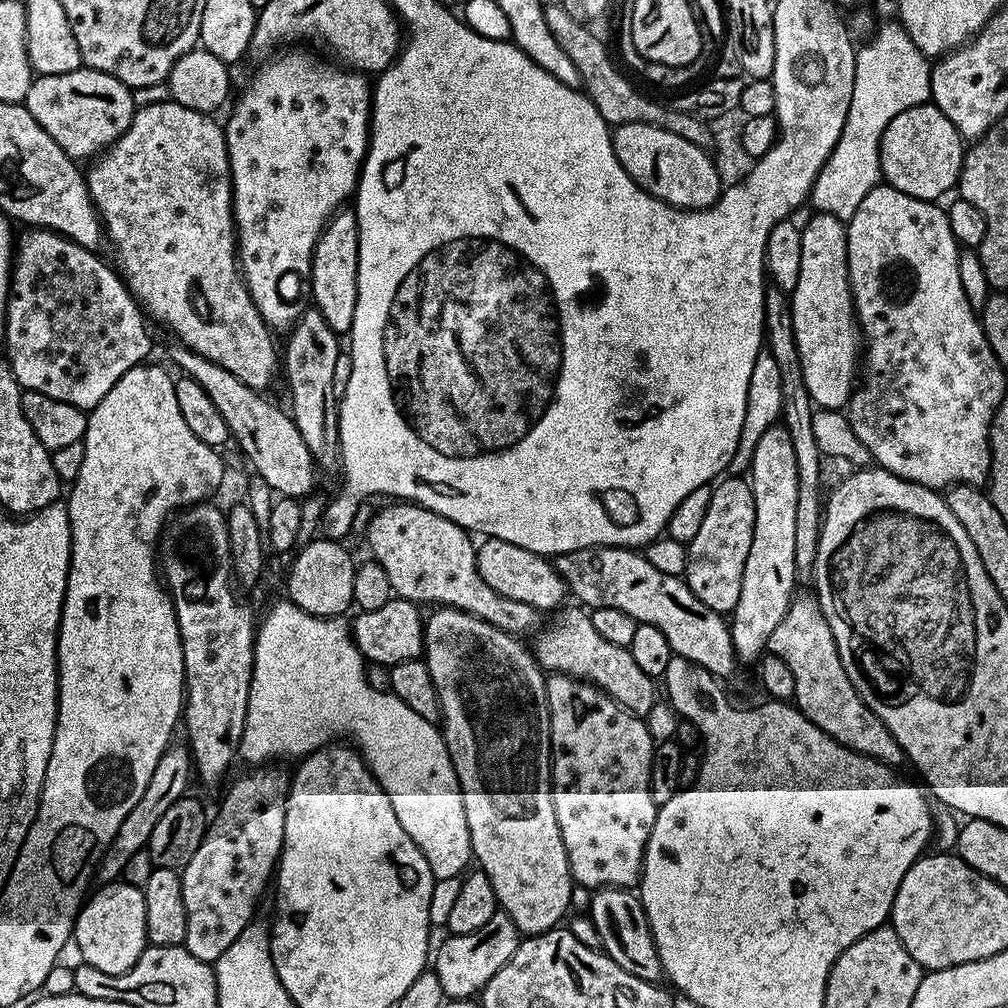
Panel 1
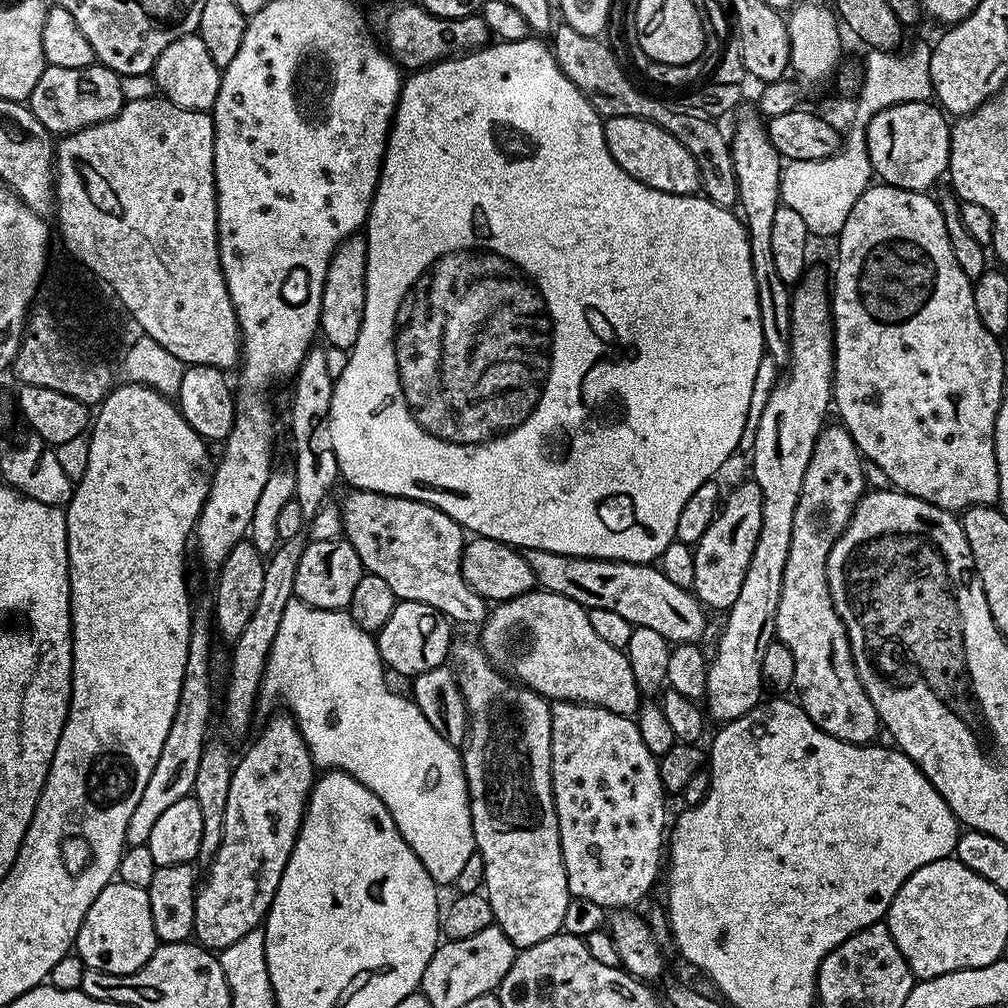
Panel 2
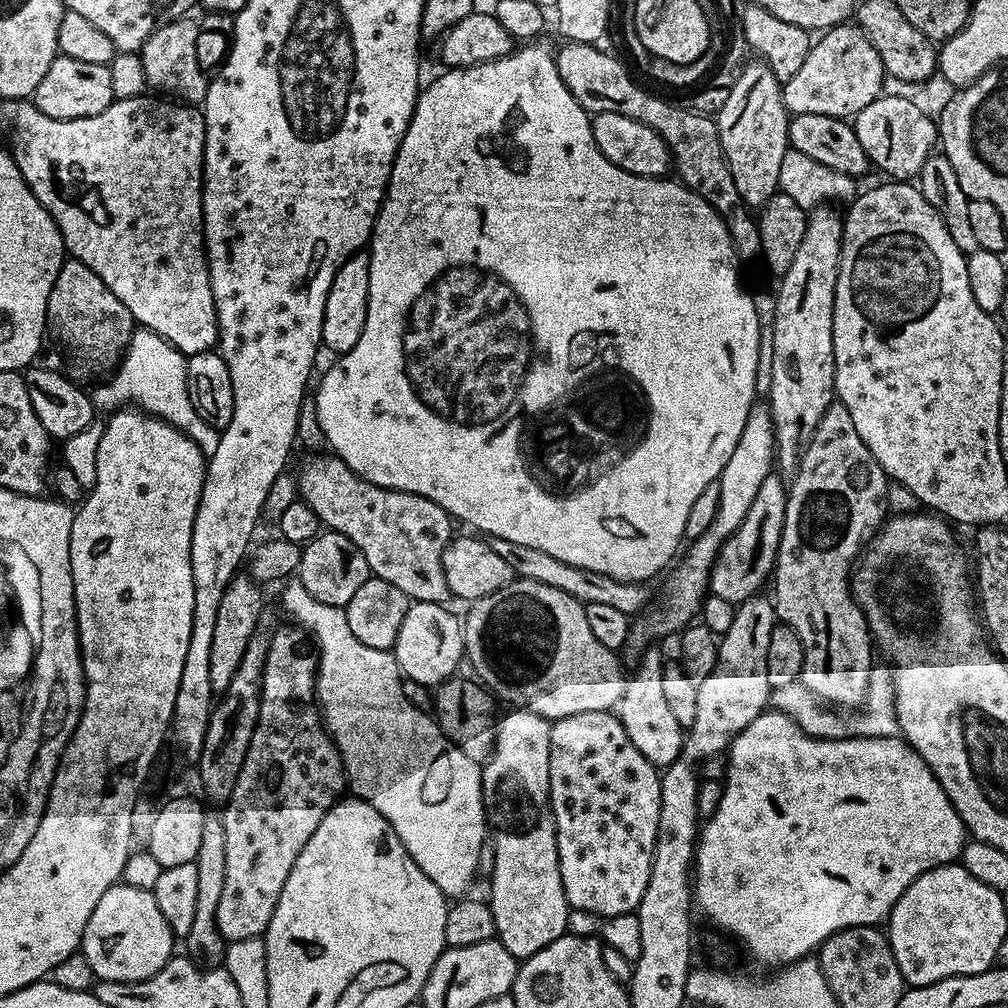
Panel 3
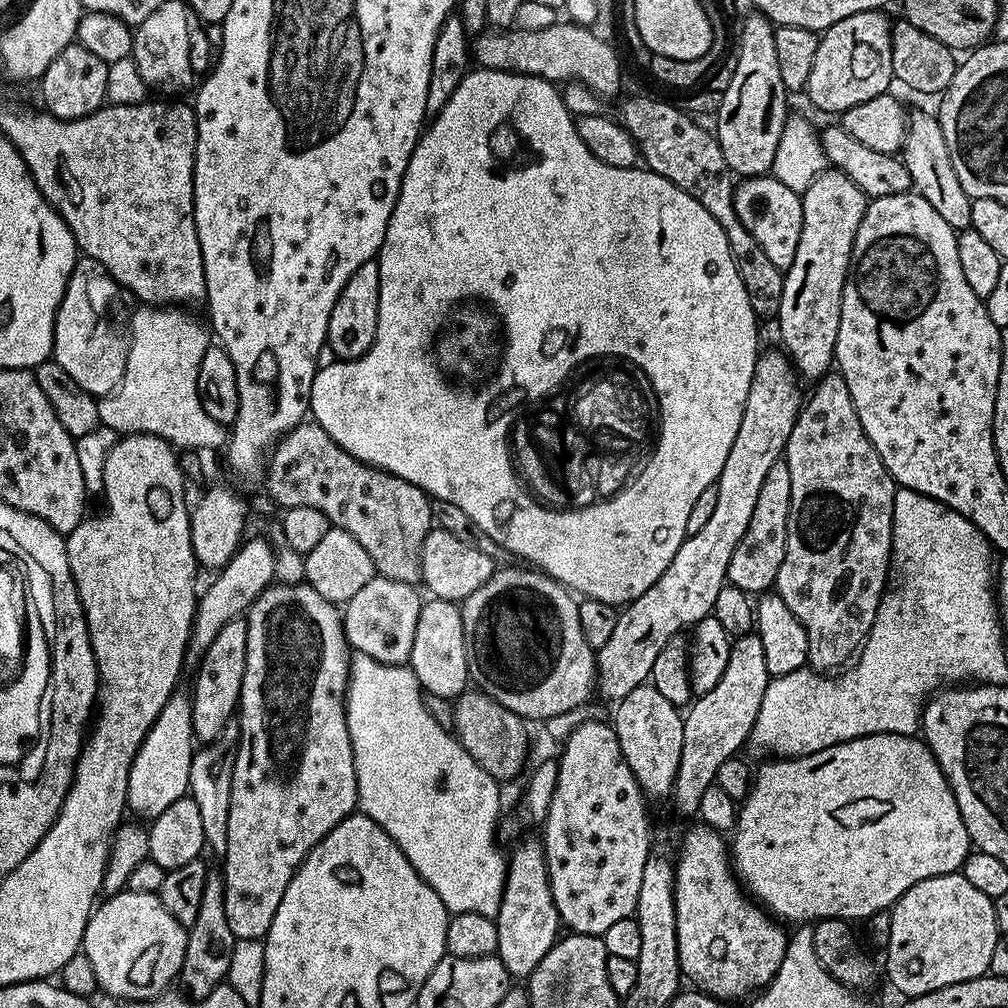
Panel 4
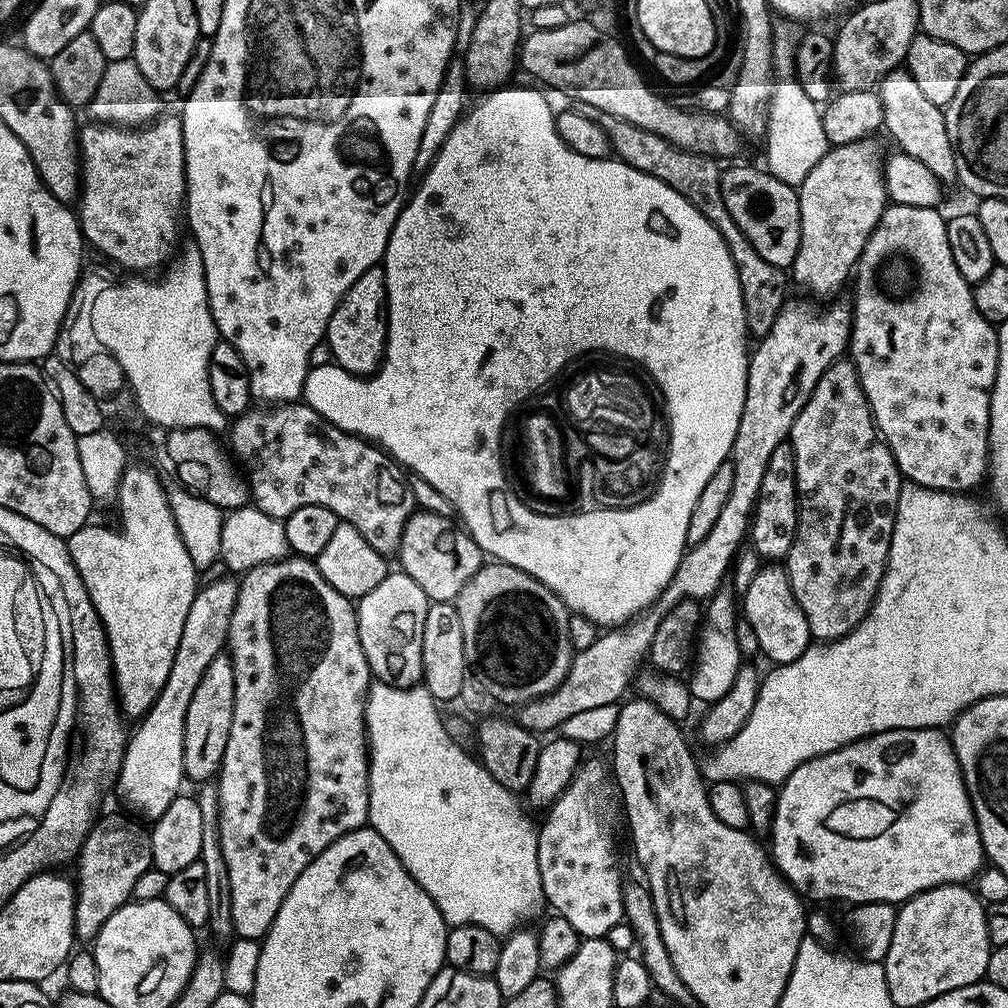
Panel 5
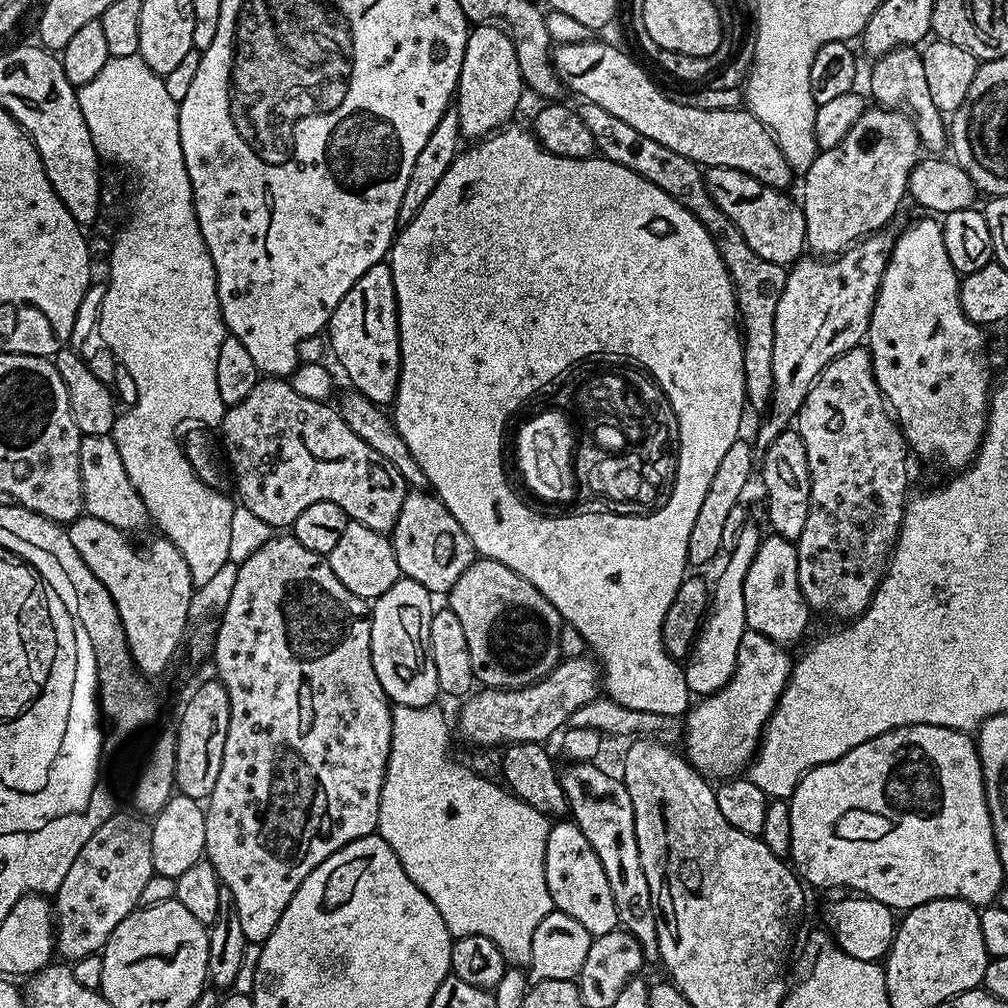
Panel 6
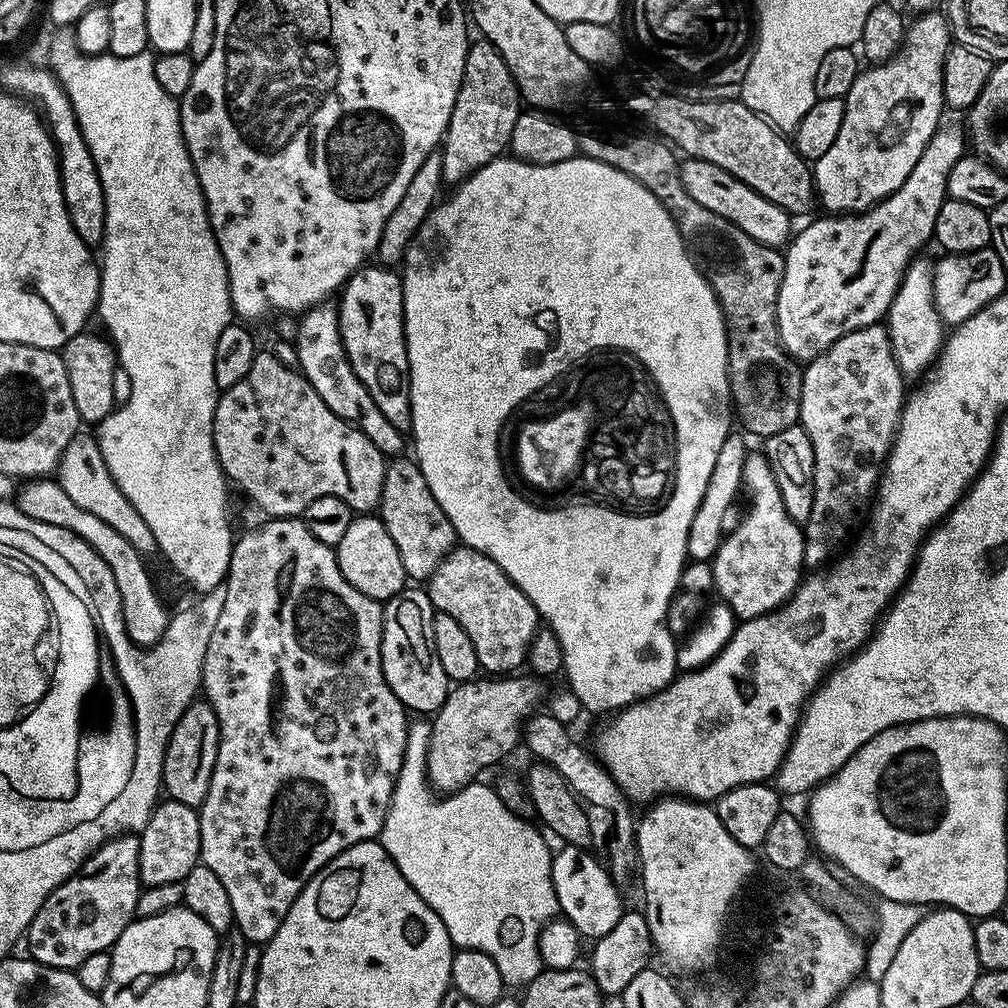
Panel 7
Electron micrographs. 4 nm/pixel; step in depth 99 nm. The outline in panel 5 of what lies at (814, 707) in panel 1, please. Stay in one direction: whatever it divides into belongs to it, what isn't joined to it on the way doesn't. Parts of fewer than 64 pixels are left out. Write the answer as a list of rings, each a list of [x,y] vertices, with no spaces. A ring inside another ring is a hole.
[[[851,359],[835,360],[822,378],[818,378],[806,406],[802,406],[794,422],[790,443],[796,463],[800,514],[796,517],[794,542],[786,557],[786,571],[794,598],[809,622],[813,641],[840,640],[853,632],[872,609],[872,600],[876,597],[888,561],[902,483],[900,467],[896,465],[892,451],[880,439]]]

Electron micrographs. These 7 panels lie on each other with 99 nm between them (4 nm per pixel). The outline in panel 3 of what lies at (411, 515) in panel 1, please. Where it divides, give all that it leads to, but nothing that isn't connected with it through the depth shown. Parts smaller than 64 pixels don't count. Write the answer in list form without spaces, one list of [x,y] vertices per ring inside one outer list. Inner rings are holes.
[[[312,454],[300,468],[300,477],[296,484],[300,487],[299,499],[318,514],[321,525],[325,529],[342,534],[362,550],[362,558],[366,558],[369,573],[375,579],[390,582],[390,586],[398,586],[409,601],[434,602],[444,604],[450,593],[446,586],[446,576],[442,570],[442,554],[448,541],[453,539],[453,517],[442,506],[430,502],[430,498],[422,498],[413,492],[403,492],[397,488],[383,488],[369,480],[363,480],[346,462],[342,462],[335,454]]]

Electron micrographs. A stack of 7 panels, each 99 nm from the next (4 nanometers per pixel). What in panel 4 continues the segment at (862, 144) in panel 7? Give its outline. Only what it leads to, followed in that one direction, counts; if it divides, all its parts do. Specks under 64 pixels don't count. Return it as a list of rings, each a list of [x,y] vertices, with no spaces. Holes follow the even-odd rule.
[[[835,170],[821,172],[818,178],[814,178],[812,185],[802,193],[802,234],[798,238],[798,251],[794,253],[794,262],[784,272],[782,306],[778,322],[780,340],[784,343],[783,351],[790,357],[792,367],[805,381],[808,379],[809,382],[815,382],[820,377],[829,375],[833,367],[842,314],[842,290],[848,277],[854,238],[858,234],[858,226],[869,203],[869,197],[864,195],[864,191],[845,172]]]

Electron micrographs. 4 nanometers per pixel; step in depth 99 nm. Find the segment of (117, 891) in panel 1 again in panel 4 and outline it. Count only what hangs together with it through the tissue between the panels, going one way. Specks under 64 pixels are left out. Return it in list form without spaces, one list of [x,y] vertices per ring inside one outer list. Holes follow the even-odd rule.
[[[123,890],[101,899],[92,909],[92,916],[84,931],[82,950],[86,958],[90,958],[90,966],[94,966],[97,985],[116,996],[117,1001],[152,1000],[171,985],[168,984],[171,980],[173,983],[179,977],[182,958],[186,954],[187,937],[185,925],[166,911],[157,893],[138,894]]]

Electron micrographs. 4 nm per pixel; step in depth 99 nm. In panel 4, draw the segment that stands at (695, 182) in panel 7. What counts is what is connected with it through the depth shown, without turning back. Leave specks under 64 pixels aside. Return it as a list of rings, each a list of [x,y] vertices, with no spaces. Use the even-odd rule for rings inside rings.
[[[774,175],[750,176],[735,185],[734,210],[754,242],[766,250],[770,262],[774,262],[774,266],[781,270],[789,268],[794,262],[798,238],[802,234],[801,193],[790,190],[790,186],[782,186],[782,182],[778,182]]]

